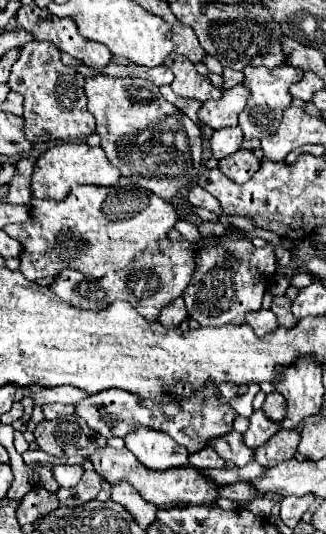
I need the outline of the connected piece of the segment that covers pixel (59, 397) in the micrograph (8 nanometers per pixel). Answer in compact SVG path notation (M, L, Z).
M71 385L65 387L53 387L53 389L41 389L33 395L35 405L47 405L47 403L73 403L77 405L83 401L83 397L89 397L91 393L83 393L83 389L75 389Z

